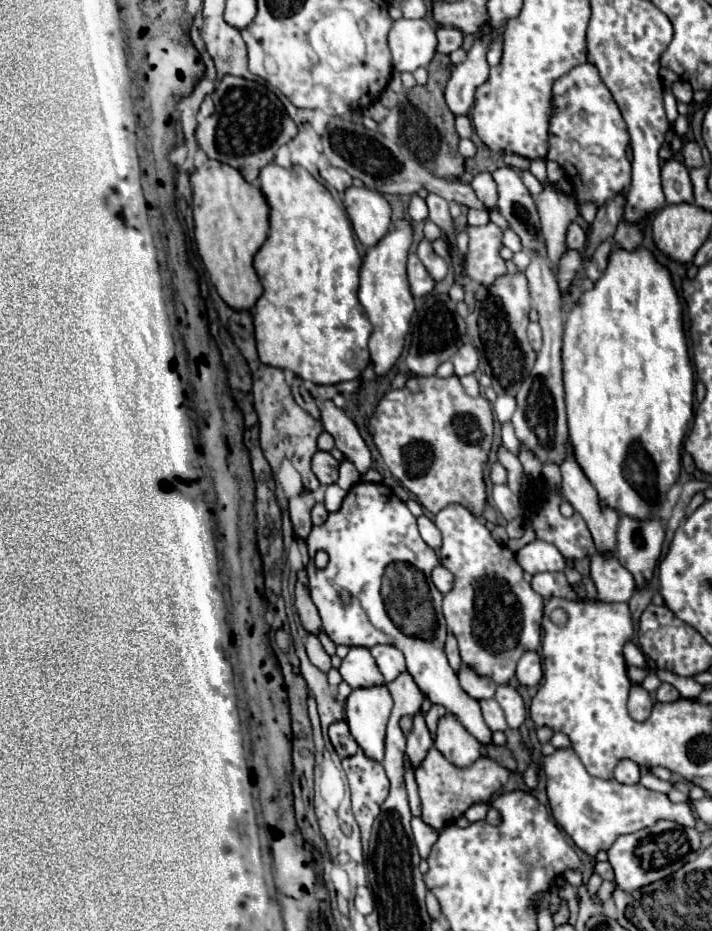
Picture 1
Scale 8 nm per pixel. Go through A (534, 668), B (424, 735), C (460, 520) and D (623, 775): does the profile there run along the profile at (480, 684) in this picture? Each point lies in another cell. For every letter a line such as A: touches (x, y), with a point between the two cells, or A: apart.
A: apart
B: apart
C: touches (480, 674)
D: apart

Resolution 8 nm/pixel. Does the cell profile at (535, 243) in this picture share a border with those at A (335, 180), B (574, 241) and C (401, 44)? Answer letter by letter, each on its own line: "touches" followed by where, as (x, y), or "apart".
A: apart
B: apart
C: apart

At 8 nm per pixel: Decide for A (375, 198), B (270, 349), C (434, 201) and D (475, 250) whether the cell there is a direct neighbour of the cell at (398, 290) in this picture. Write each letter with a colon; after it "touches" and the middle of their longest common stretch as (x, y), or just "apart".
A: touches (381, 237)
B: touches (364, 309)
C: apart
D: apart

